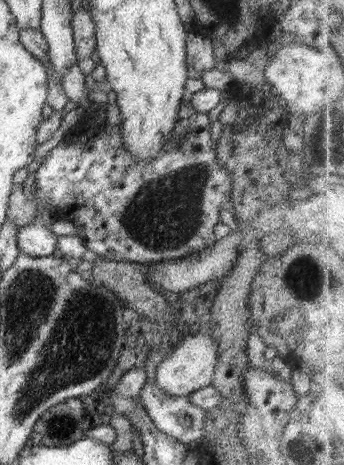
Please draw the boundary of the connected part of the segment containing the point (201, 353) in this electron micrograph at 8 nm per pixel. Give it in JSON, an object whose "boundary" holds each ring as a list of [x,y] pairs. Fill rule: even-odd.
{"boundary":[[[209,332],[205,336],[191,335],[189,338],[185,338],[179,346],[171,348],[167,358],[164,358],[157,366],[155,370],[157,388],[161,388],[169,396],[188,398],[192,392],[210,386],[215,373],[215,365],[217,365],[217,351],[219,351],[219,346],[211,338]]]}

